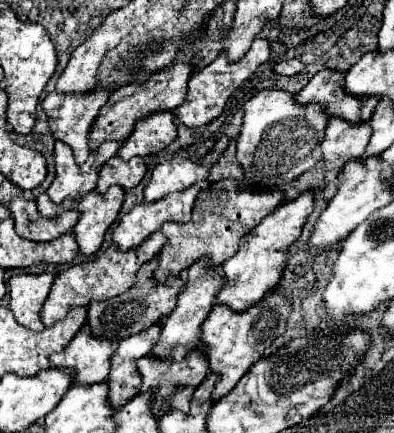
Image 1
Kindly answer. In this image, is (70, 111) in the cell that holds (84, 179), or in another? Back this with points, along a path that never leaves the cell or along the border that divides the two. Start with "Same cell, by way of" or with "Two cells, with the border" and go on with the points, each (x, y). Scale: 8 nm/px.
Two cells, with the border (55, 139), (65, 142), (72, 148), (73, 155), (76, 157), (78, 164), (84, 164), (91, 151)

